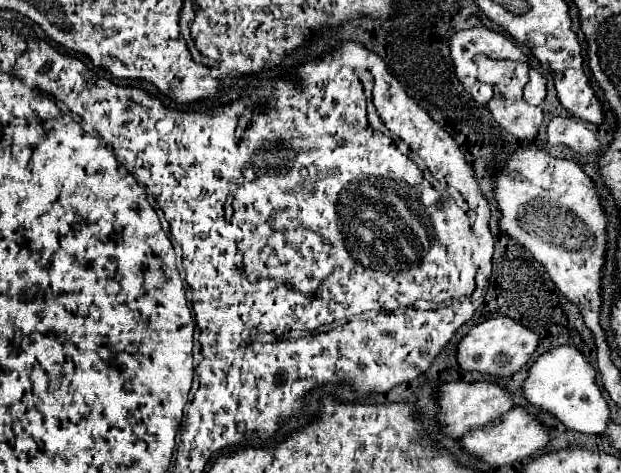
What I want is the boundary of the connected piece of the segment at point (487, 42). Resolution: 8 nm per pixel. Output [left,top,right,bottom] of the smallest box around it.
[449,28,527,106]

